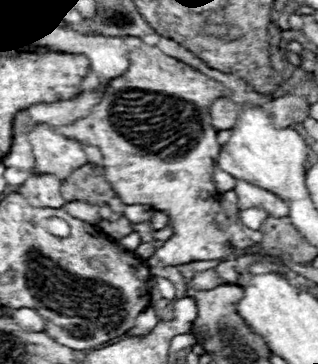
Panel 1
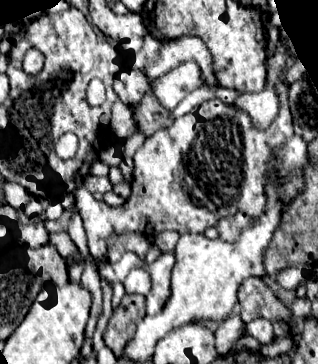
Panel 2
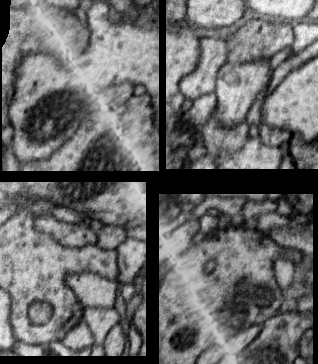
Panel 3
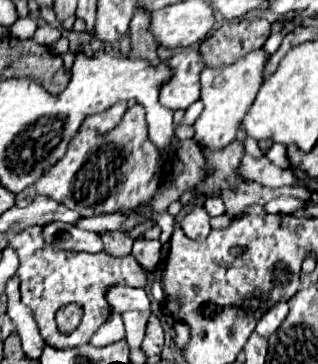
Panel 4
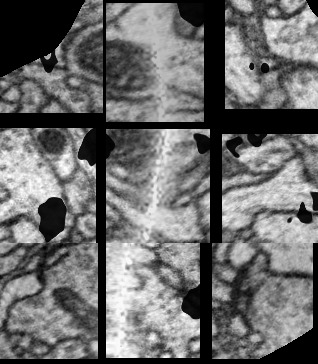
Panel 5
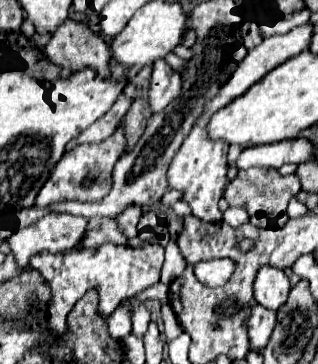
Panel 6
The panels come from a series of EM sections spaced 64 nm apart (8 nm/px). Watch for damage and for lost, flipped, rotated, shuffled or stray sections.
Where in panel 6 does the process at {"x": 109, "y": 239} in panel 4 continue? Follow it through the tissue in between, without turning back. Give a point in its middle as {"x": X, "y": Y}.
{"x": 100, "y": 231}

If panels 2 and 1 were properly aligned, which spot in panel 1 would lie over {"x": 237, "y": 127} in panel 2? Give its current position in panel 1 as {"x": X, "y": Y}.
{"x": 124, "y": 92}

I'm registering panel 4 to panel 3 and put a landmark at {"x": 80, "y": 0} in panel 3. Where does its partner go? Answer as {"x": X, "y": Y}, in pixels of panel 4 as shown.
{"x": 61, "y": 37}

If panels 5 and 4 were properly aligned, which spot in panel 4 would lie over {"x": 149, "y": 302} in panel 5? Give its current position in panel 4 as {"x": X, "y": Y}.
{"x": 274, "y": 250}

